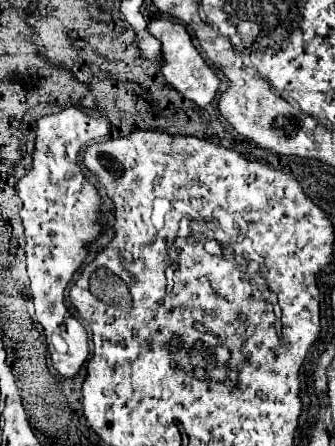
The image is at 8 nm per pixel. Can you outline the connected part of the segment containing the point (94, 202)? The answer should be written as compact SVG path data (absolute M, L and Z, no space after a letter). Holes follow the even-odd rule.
M65 108L59 114L43 116L37 122L37 140L33 152L31 172L17 182L17 194L23 200L21 220L25 226L25 254L27 272L31 278L31 296L35 304L35 316L45 332L45 344L51 354L53 368L63 378L73 378L87 360L87 332L83 324L65 306L65 288L73 274L85 262L91 240L95 242L105 224L99 224L101 196L95 186L85 178L79 168L79 152L91 140L109 134L109 122L105 118L87 116L79 108ZM55 346L63 346L57 350Z

